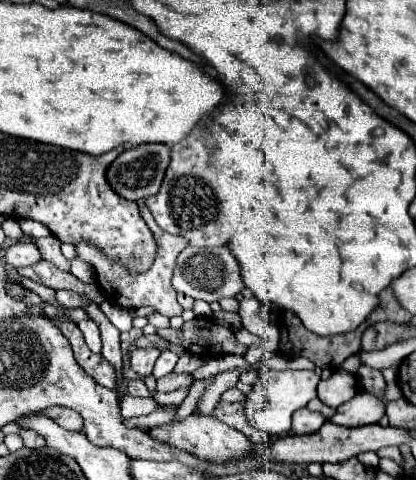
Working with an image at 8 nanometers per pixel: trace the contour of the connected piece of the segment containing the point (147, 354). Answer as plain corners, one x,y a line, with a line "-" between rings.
136,348
132,352
132,370
140,376
140,378
146,378
148,374
152,374
152,368
154,368
154,362
156,358
162,354
160,348

